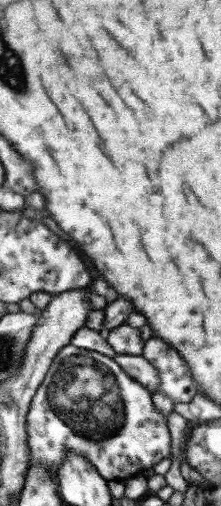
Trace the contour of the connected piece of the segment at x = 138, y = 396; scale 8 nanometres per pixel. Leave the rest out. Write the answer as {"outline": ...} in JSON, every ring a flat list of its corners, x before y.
{"outline":[[65,345,62,349,58,350,58,353,54,356,48,373,43,377,42,383,35,390,34,395,30,401,28,411,26,413,26,444,28,444,28,463,33,465,34,462,40,462,41,465,47,467,47,470,56,482,56,470,61,465,62,458,66,456,66,450,72,450,78,454,86,456,86,460,90,461,94,470,102,477,106,482,113,480,123,484,129,477,140,476,144,470,148,470,158,463,160,459,170,457,170,435,166,425,166,417,158,413,158,409,154,409,151,399,152,392,148,391,145,387,142,387,134,378,128,377,122,368,113,360,113,358,96,353,96,351,90,351,87,349,80,349,73,345]]}

